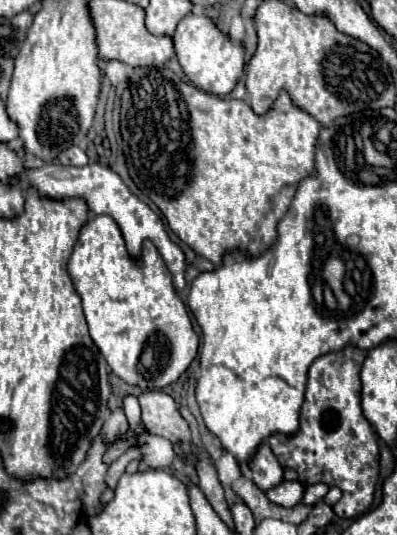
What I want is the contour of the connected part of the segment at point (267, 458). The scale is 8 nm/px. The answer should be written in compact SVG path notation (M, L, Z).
M262 444L256 452L256 456L252 458L252 462L248 464L250 468L250 476L254 480L254 484L258 488L262 488L264 492L278 486L284 480L284 470L278 464L276 456L272 454L268 444Z

